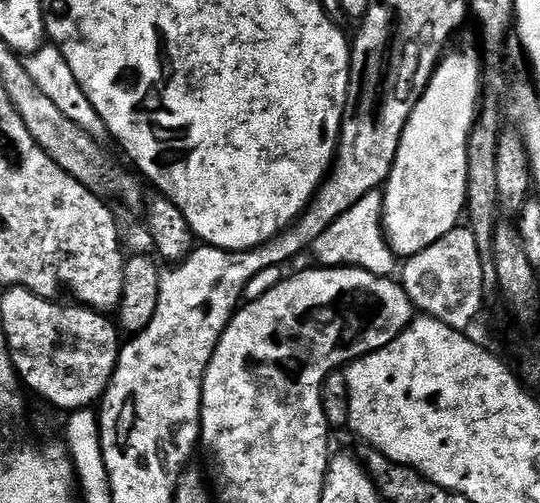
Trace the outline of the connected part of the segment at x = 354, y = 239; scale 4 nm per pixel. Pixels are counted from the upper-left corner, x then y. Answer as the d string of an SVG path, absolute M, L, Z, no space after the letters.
M371 189L317 239L312 249L315 262L325 268L351 267L368 270L376 277L393 276L396 269L390 266L390 260L396 254L389 243L390 225L390 190Z

